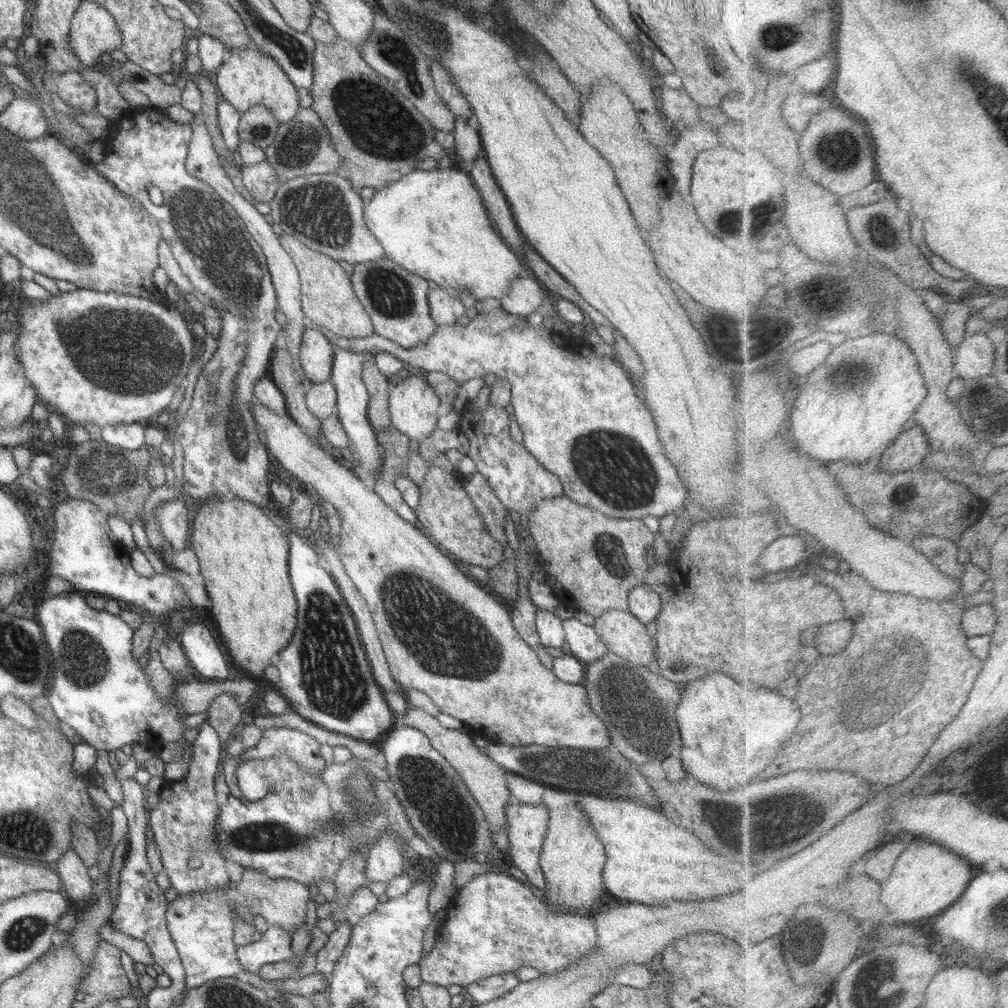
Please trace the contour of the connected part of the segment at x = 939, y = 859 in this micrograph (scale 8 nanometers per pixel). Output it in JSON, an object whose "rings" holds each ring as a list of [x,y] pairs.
{"rings":[[[917,837],[915,841],[902,854],[882,896],[884,904],[900,916],[898,920],[902,920],[902,924],[937,918],[942,912],[952,909],[974,880],[974,868],[960,854],[925,838]]]}

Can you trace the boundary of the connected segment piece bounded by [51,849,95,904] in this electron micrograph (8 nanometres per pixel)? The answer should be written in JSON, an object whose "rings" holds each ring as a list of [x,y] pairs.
{"rings":[[[73,849],[66,851],[51,867],[64,883],[69,899],[86,904],[95,898],[95,882],[89,876],[89,868]]]}

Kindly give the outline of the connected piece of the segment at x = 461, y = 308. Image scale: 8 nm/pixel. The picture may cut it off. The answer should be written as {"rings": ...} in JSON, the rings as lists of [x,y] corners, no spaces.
{"rings":[[[431,285],[428,294],[430,317],[436,325],[454,325],[464,316],[466,306],[457,297],[452,297],[445,287]]]}

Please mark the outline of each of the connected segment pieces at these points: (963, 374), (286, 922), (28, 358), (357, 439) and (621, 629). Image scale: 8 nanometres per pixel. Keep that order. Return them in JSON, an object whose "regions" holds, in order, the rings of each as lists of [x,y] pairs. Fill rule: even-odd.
{"regions":[[[[986,333],[968,334],[966,339],[960,344],[959,349],[956,349],[956,369],[958,376],[966,380],[977,380],[978,378],[992,376],[997,362],[997,346],[998,343],[992,341]]],[[[244,868],[238,885],[231,883],[228,888],[218,888],[218,891],[178,896],[176,900],[168,903],[165,918],[185,969],[185,990],[192,990],[222,978],[236,978],[249,983],[250,974],[244,971],[236,956],[236,922],[231,918],[231,914],[238,912],[250,925],[255,922],[253,915],[261,915],[268,926],[280,926],[290,931],[292,936],[297,928],[304,924],[306,900],[310,895],[309,887],[291,879],[270,879],[265,873]]],[[[76,288],[72,292],[52,294],[46,300],[27,300],[20,304],[19,309],[19,314],[14,313],[11,318],[11,321],[15,319],[20,331],[15,352],[17,360],[25,369],[25,376],[38,390],[37,401],[46,406],[50,413],[55,411],[78,426],[94,423],[103,428],[105,425],[147,424],[152,416],[168,411],[176,390],[187,375],[190,361],[194,360],[195,334],[177,304],[156,303],[137,296]],[[96,392],[112,398],[112,406],[118,408],[118,412],[98,412],[94,408]]],[[[346,348],[335,350],[335,358],[331,367],[331,376],[329,381],[335,387],[337,393],[336,408],[338,419],[341,426],[348,436],[350,449],[348,453],[354,452],[354,470],[360,480],[364,482],[368,488],[374,488],[376,476],[382,471],[382,453],[380,453],[380,443],[378,442],[378,434],[369,422],[367,411],[369,405],[369,393],[367,387],[362,381],[361,372],[363,370],[363,360],[367,356],[375,357],[376,353],[354,353]]],[[[629,610],[606,611],[596,618],[593,627],[608,650],[619,657],[643,667],[656,659],[656,639]]]]}

